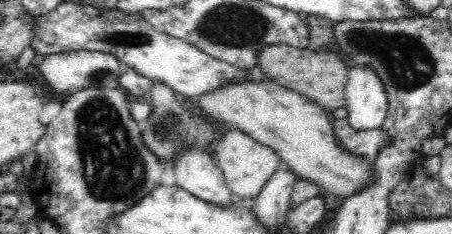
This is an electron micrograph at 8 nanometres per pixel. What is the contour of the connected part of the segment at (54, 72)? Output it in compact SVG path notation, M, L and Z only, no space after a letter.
M67 51L67 53L53 53L46 55L39 66L39 73L43 75L45 83L55 91L57 95L73 94L85 87L117 87L115 81L127 71L127 66L121 63L110 53L99 51Z

